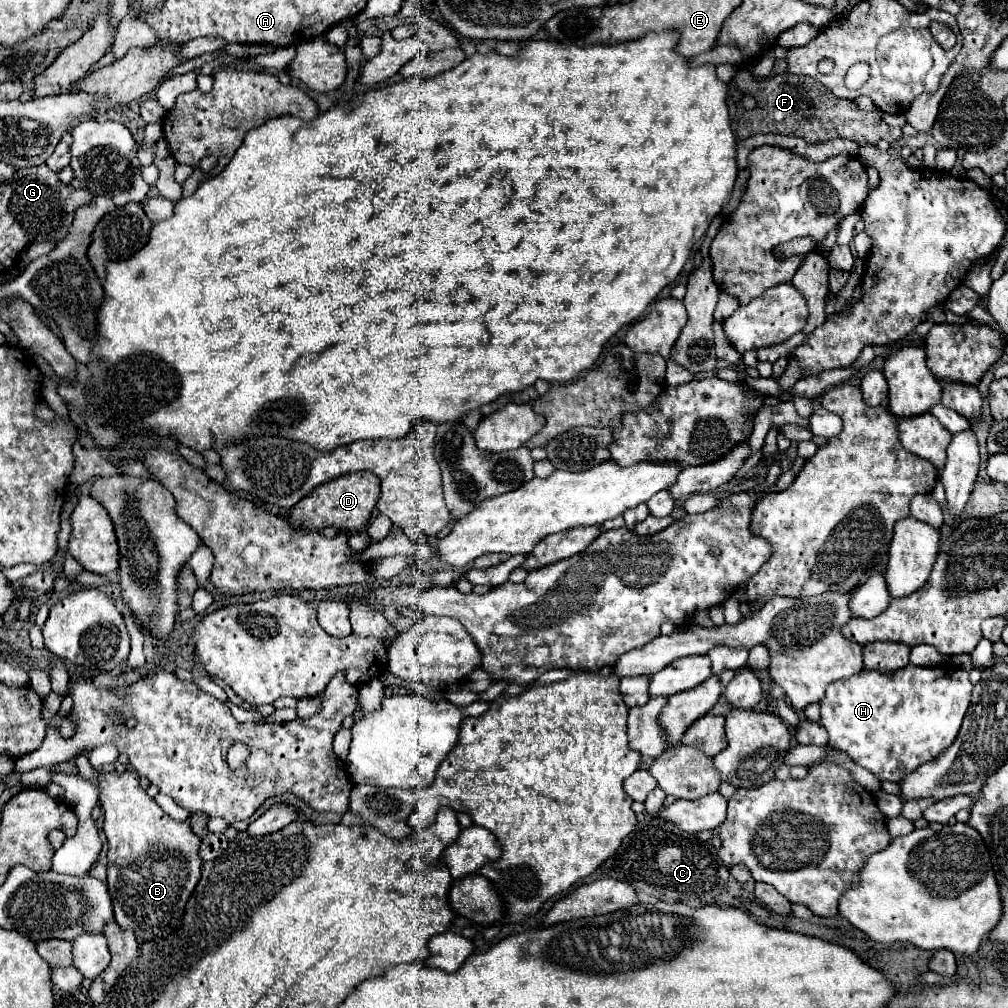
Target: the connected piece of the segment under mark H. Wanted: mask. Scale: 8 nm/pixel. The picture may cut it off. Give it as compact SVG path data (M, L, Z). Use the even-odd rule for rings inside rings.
M906 665L904 669L898 669L892 675L887 675L886 673L870 673L870 671L862 670L858 675L848 677L848 679L842 679L842 681L834 681L834 683L828 685L826 695L820 701L820 705L822 705L822 719L820 719L820 723L824 725L824 729L830 735L830 745L834 745L836 749L848 753L854 759L854 763L858 763L860 767L864 767L870 773L874 773L880 781L898 783L898 781L902 781L902 777L906 777L906 773L912 773L918 765L936 759L946 747L950 747L950 743L954 741L954 737L960 731L960 725L962 725L962 719L964 719L966 711L968 711L970 695L972 695L972 683L969 679L968 671L962 669L962 667L954 667L954 665L948 665L948 667L914 667L914 665Z

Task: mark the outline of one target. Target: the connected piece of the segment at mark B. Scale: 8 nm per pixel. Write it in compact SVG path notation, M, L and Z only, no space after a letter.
M84 753L74 763L80 777L94 779L100 787L98 801L104 811L104 833L108 839L106 885L116 923L122 929L132 929L138 941L152 941L170 933L180 925L186 901L200 879L200 837L192 831L190 821L174 821L166 815L142 789L134 771L102 773L90 765Z

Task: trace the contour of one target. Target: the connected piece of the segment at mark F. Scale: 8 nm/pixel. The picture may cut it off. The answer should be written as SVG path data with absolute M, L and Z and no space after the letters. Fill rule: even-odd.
M774 75L764 81L746 79L744 85L740 85L744 93L752 93L756 99L756 107L752 111L742 111L736 123L736 137L746 139L754 133L776 133L776 135L790 135L800 137L806 143L824 143L834 137L852 139L858 145L874 145L880 139L886 139L890 145L896 145L902 139L900 127L890 127L884 123L882 113L866 113L860 111L852 101L838 99L820 83L816 83L810 77L802 75Z

